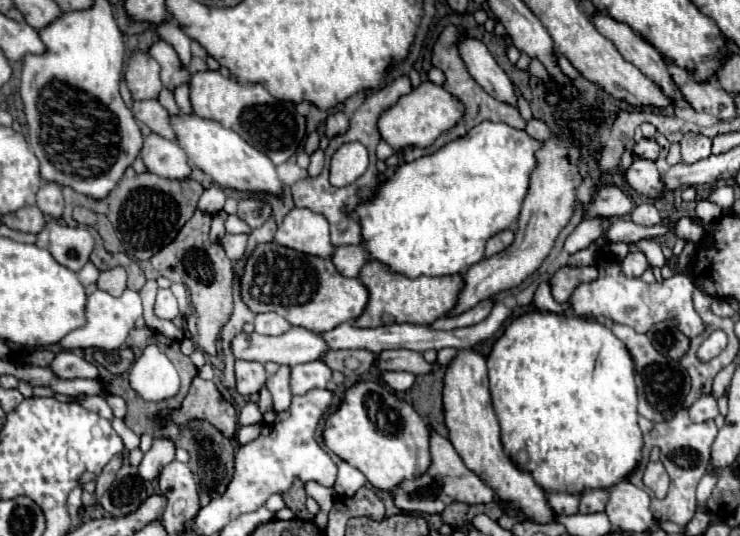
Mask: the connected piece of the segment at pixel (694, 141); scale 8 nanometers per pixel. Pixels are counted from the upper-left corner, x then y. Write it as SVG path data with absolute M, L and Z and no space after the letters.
M685 134L679 142L683 162L697 162L711 156L711 138L703 134Z

